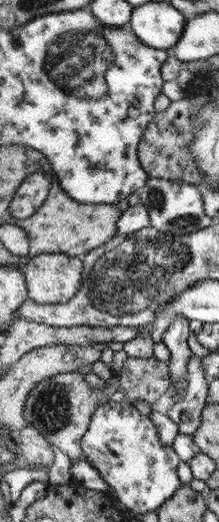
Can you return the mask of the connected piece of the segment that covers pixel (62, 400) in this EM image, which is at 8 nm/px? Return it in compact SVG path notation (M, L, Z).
M79 371L52 375L30 389L22 407L23 417L26 424L30 423L50 445L67 455L69 461L78 461L83 459L80 441L99 397L105 393L92 389Z

